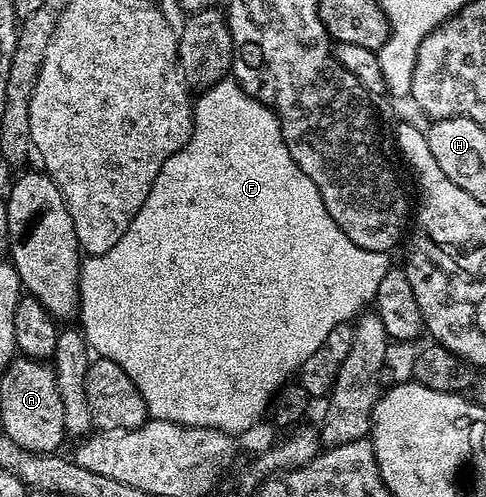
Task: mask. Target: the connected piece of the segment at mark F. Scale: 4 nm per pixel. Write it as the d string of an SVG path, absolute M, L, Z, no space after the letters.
M224 79L202 90L194 98L193 112L195 126L190 139L185 147L181 147L181 151L169 158L165 167L161 167L149 191L149 199L145 199L125 235L121 235L121 239L117 239L109 251L96 257L88 256L80 264L77 321L80 321L78 324L88 346L94 352L96 349L99 357L117 363L117 367L121 367L121 371L133 379L152 418L189 428L219 429L225 434L238 435L253 428L262 419L263 412L268 412L272 398L298 374L305 359L309 359L309 355L313 355L313 351L325 343L325 335L329 335L335 325L348 324L360 310L374 302L377 287L381 287L381 279L385 279L387 274L389 257L387 253L357 247L357 243L353 243L353 239L349 239L349 235L345 235L345 231L333 223L333 215L329 215L321 199L321 191L317 191L317 183L313 183L313 179L309 179L309 175L297 167L293 155L289 155L289 147L281 135L278 115L255 97L250 97L235 80Z

